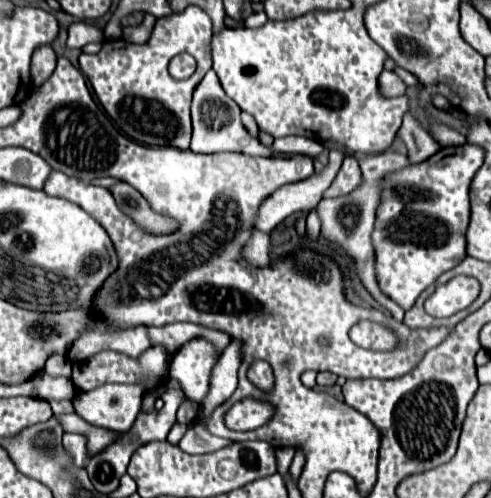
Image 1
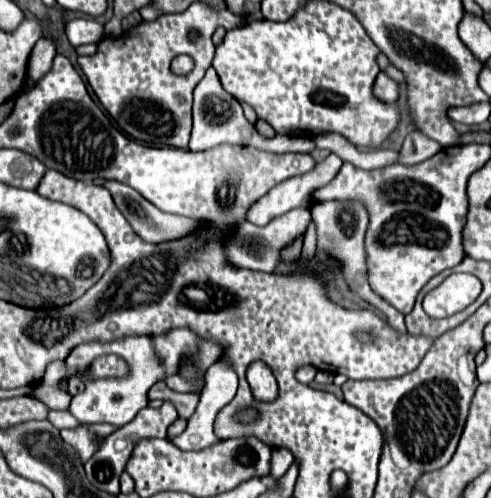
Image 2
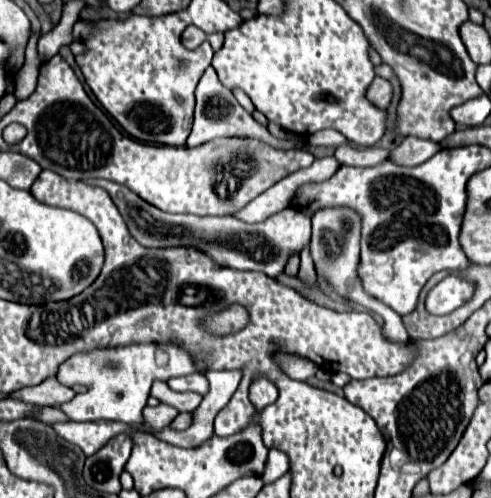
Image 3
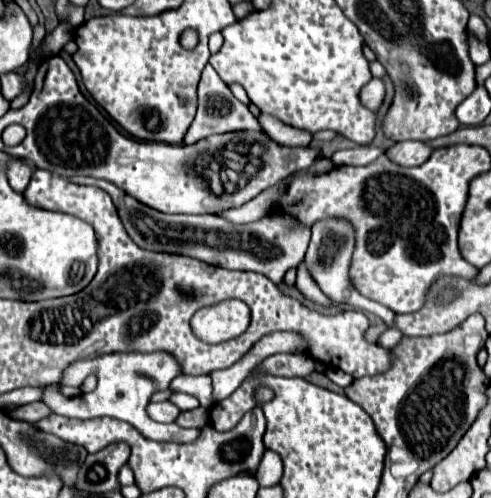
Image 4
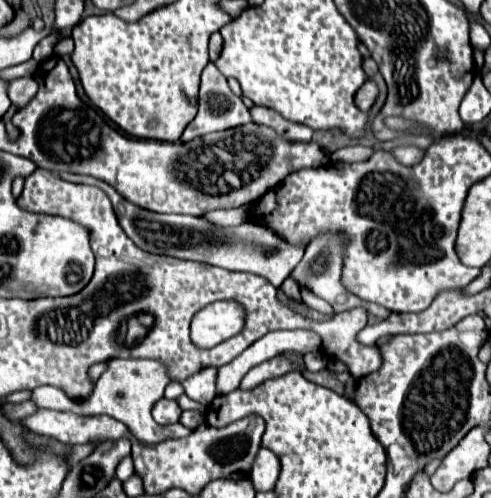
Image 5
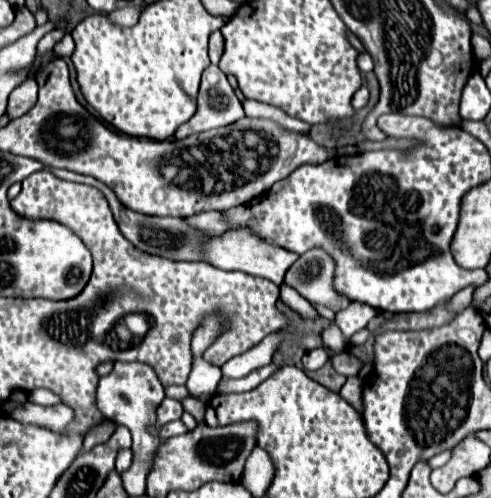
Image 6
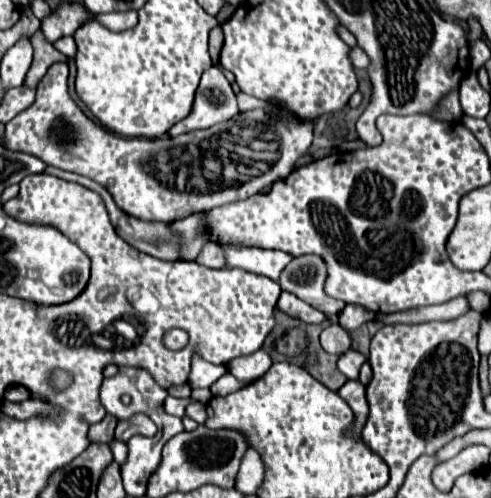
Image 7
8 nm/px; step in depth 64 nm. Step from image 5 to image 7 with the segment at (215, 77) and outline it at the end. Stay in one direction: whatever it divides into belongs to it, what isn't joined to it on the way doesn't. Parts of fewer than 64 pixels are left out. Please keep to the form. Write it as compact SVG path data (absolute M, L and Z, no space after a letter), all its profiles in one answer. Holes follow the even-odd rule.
M212 66L202 74L190 116L180 120L168 134L180 136L192 130L204 130L238 114L240 110L230 82L218 66Z

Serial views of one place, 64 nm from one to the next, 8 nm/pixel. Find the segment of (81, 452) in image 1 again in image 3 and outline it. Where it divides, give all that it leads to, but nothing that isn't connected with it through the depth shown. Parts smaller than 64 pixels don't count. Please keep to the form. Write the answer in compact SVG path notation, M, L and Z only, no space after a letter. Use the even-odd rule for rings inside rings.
M98 420L98 422L66 422L66 424L54 424L52 426L66 442L72 442L82 448L86 456L92 456L98 452L108 440L124 432L128 424L122 422L110 422L110 420Z

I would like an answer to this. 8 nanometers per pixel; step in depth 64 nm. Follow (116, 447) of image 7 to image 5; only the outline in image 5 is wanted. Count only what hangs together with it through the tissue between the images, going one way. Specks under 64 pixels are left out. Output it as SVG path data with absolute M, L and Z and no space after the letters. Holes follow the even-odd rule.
M128 456L128 458L124 458L124 460L122 460L122 464L118 466L116 476L118 476L118 480L120 480L120 482L124 482L124 480L128 480L132 474L134 474L134 466L132 466L132 458Z

